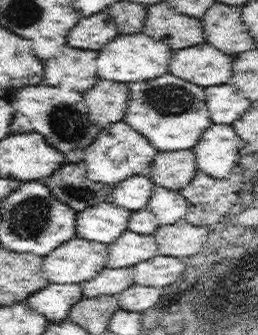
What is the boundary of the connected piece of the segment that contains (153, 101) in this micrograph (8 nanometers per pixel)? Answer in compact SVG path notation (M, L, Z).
M167 72L157 79L150 78L129 85L129 104L124 122L140 132L158 151L185 151L193 149L212 126L206 105L204 87L177 78Z

